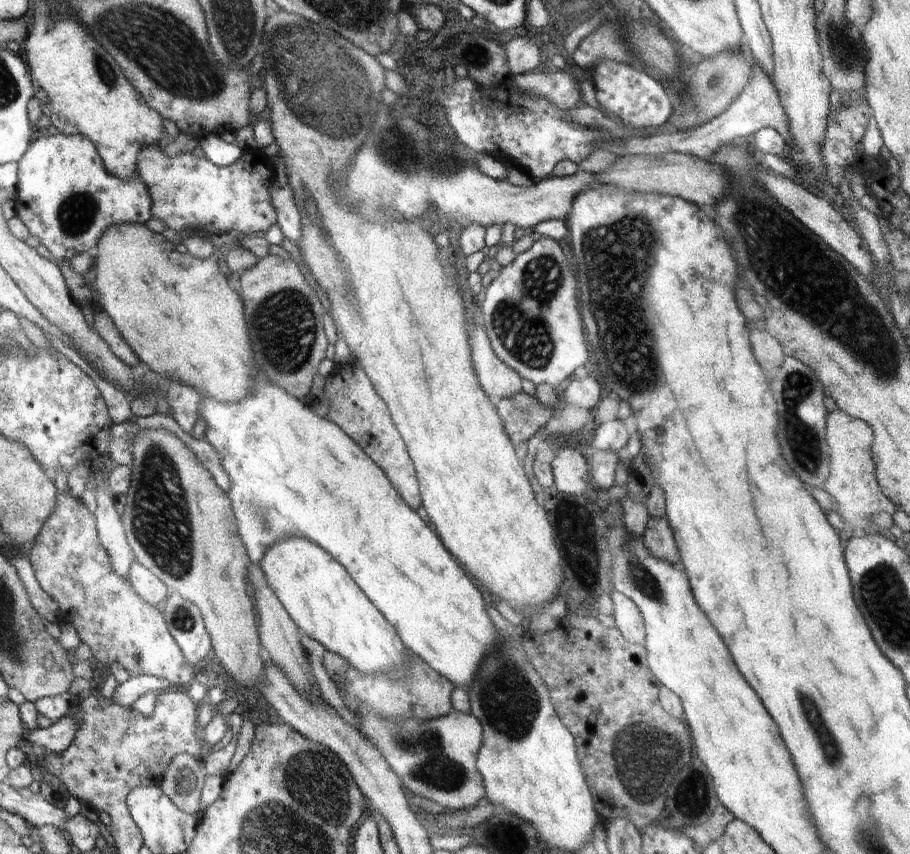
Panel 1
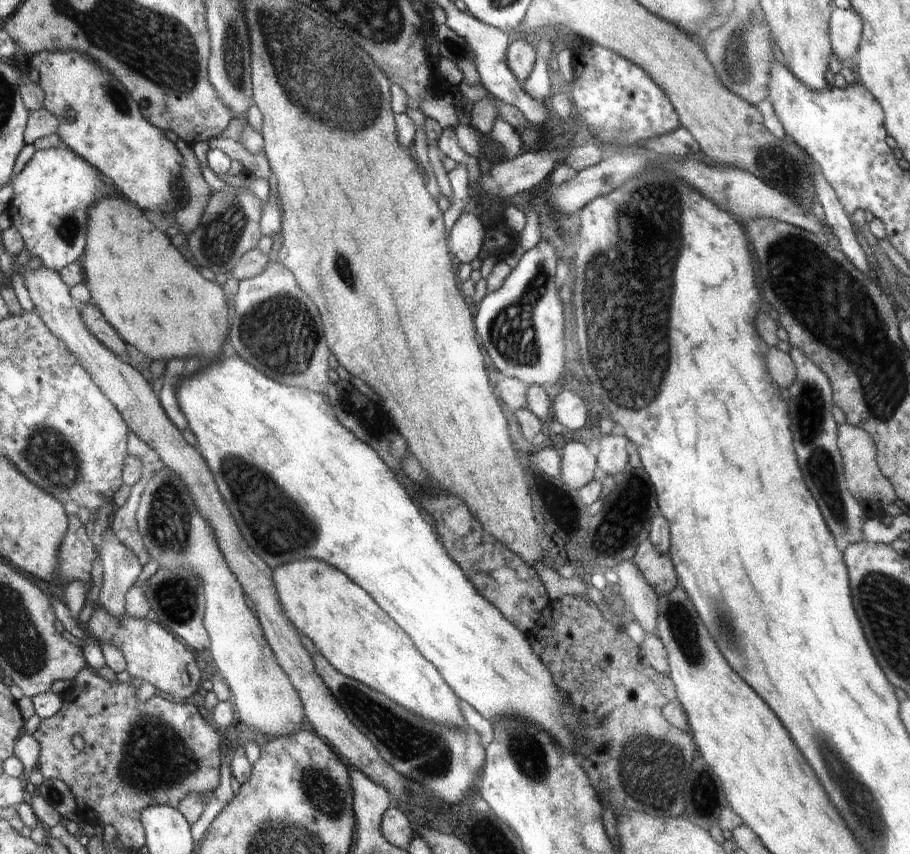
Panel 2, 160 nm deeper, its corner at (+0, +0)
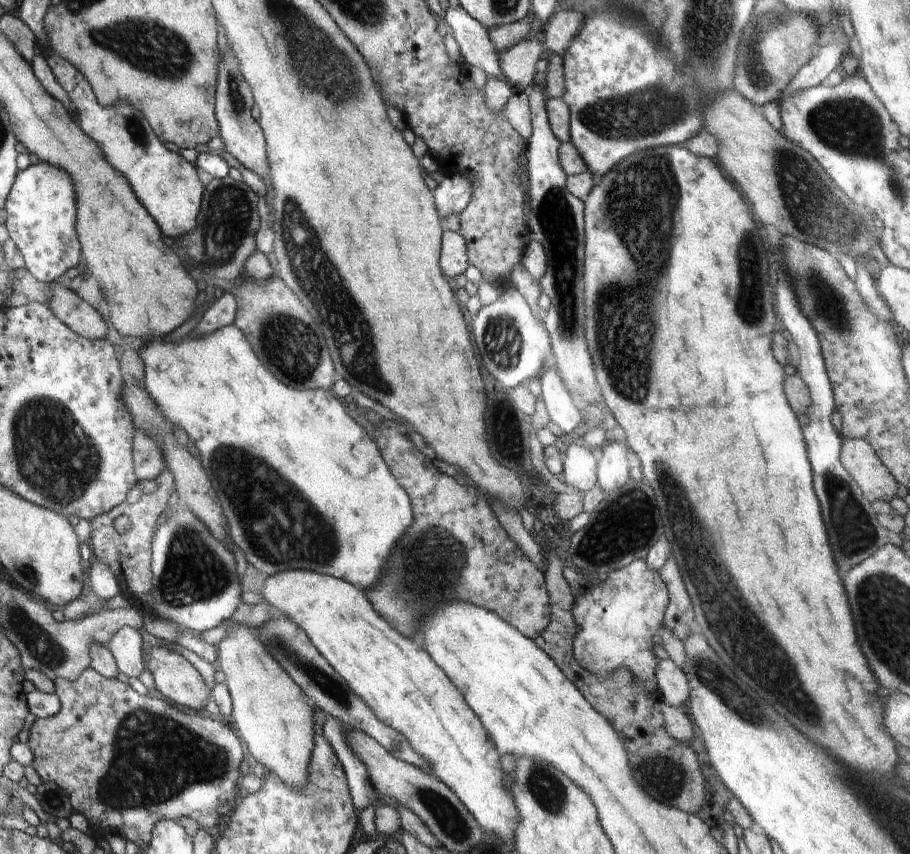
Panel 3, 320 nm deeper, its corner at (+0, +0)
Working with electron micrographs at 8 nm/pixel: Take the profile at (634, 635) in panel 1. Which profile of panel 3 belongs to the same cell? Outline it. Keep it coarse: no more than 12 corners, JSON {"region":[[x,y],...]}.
{"region":[[659,660],[655,675],[663,702],[680,709],[690,693],[686,673]]}

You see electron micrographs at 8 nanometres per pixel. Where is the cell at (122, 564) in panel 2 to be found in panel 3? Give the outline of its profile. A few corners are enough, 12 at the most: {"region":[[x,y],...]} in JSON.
{"region":[[124,626],[106,645],[118,670],[138,678],[145,669],[142,638]]}

